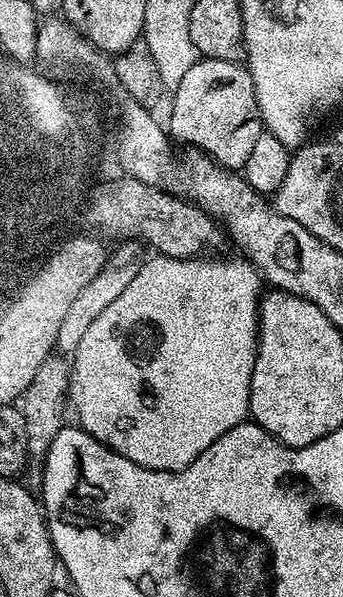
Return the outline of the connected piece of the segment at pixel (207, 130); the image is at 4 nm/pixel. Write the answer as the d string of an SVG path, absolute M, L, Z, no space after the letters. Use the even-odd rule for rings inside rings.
M200 58L186 76L174 87L173 112L167 132L177 143L203 151L217 165L227 170L239 171L246 164L246 158L226 163L218 156L212 146L218 146L224 136L226 140L234 140L238 128L250 128L250 138L255 138L261 129L260 109L254 92L254 80L250 76L247 65L213 58Z

